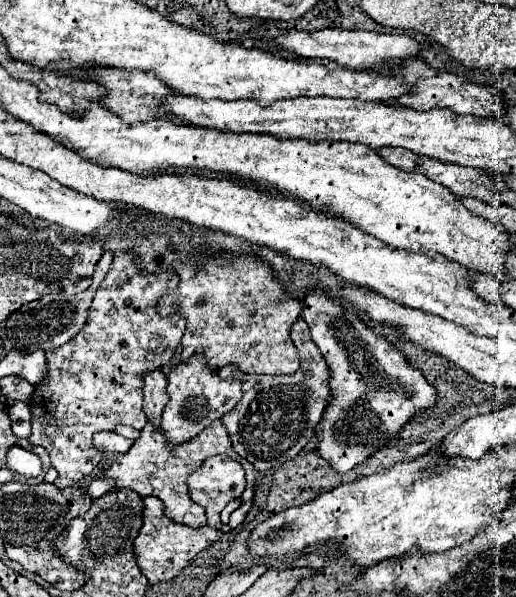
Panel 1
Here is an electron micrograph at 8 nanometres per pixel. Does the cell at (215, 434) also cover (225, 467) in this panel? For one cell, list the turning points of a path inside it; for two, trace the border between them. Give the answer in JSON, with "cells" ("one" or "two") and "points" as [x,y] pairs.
{"cells":"two","points":[[187,478],[190,478],[201,468],[207,458],[214,455],[230,456],[233,460],[240,462],[246,470],[246,488],[240,498]]}

